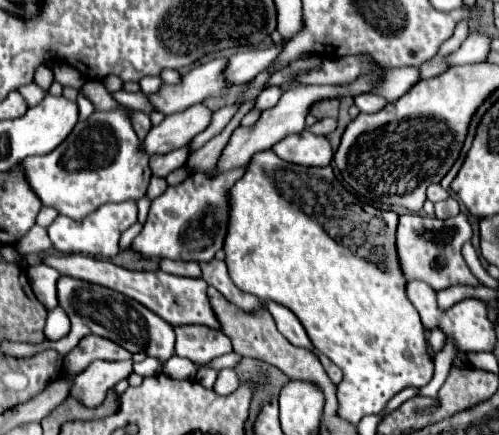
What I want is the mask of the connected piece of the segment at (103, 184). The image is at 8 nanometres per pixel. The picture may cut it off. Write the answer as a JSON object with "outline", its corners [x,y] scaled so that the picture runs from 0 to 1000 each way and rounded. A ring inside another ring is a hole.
{"outline":[[[246,253],[186,257],[170,280],[154,280],[126,336],[90,359],[42,368],[42,391],[86,474],[102,474],[150,510],[162,510],[174,492],[218,464],[275,464],[291,451],[303,409],[299,363],[283,354],[279,317]]]}

